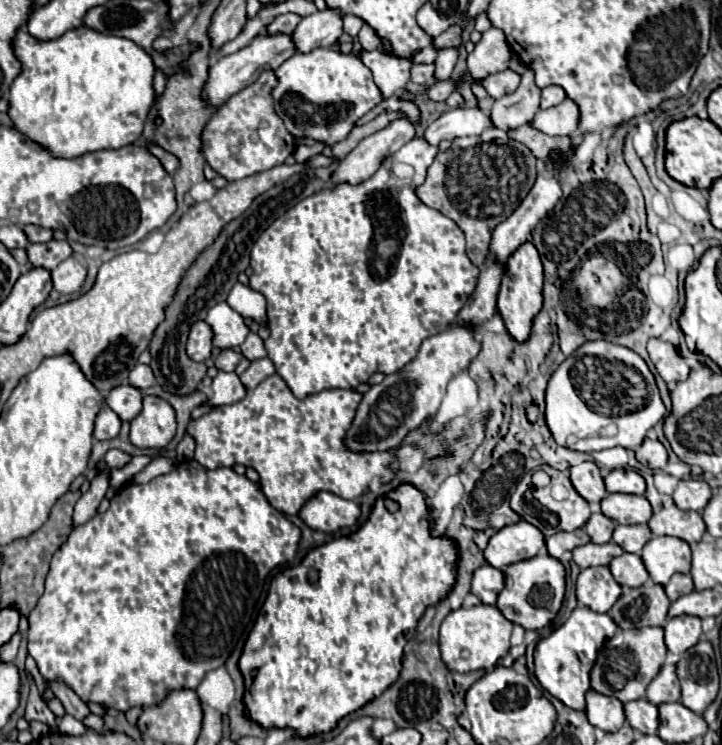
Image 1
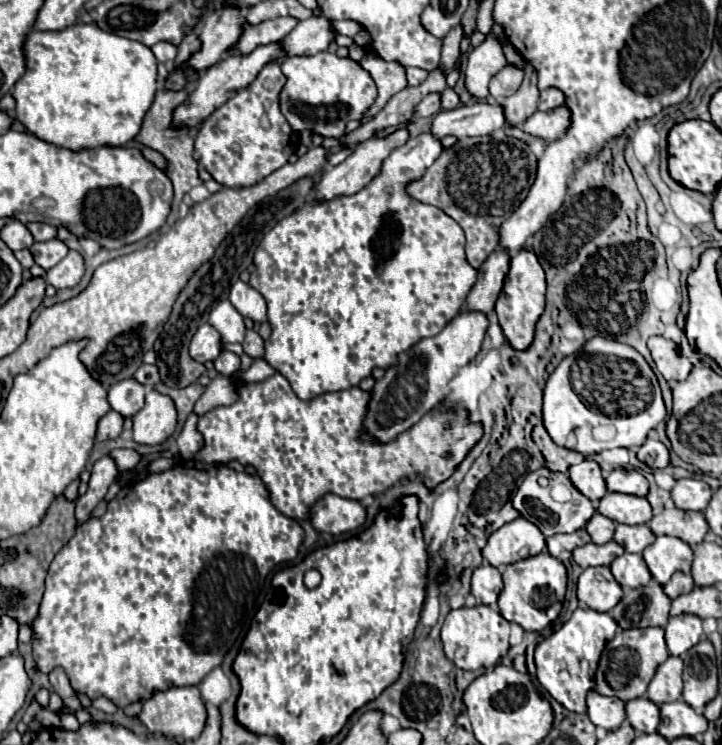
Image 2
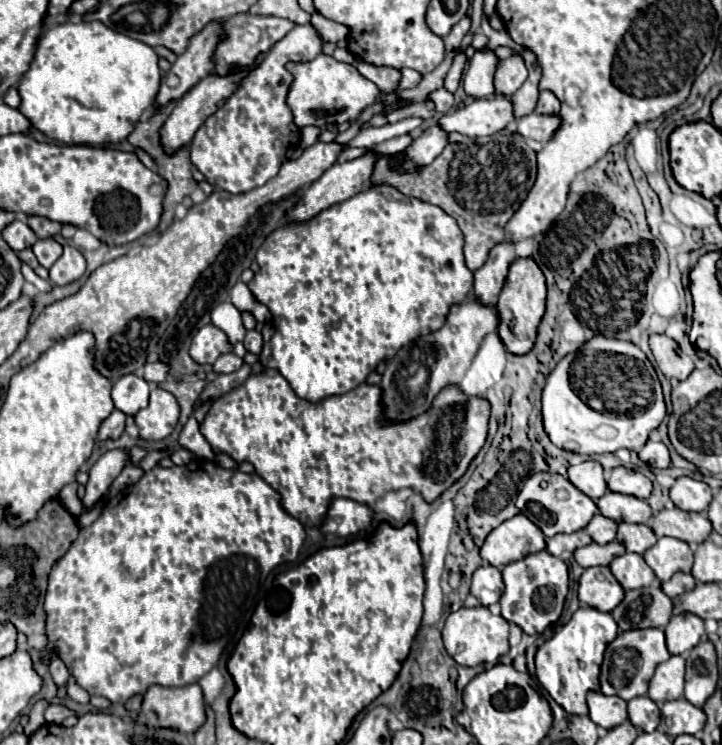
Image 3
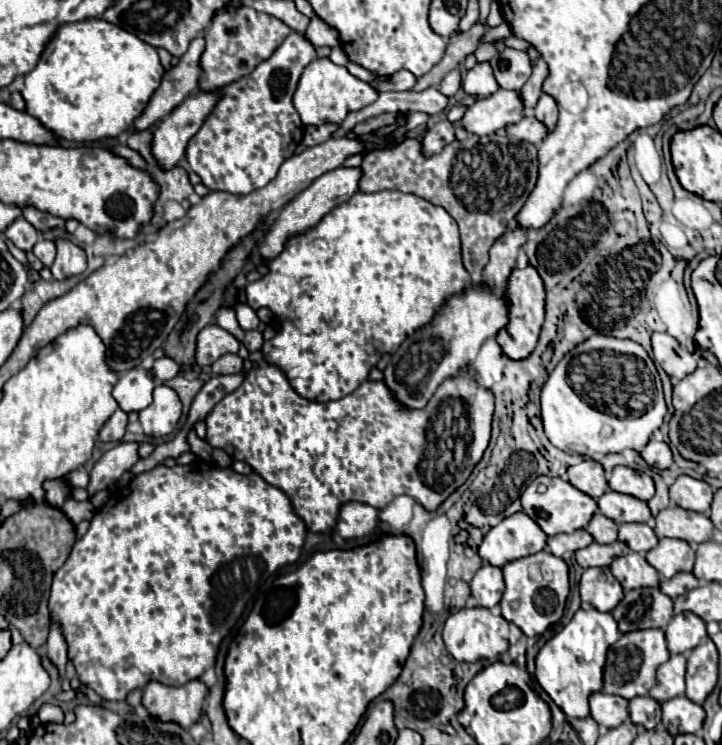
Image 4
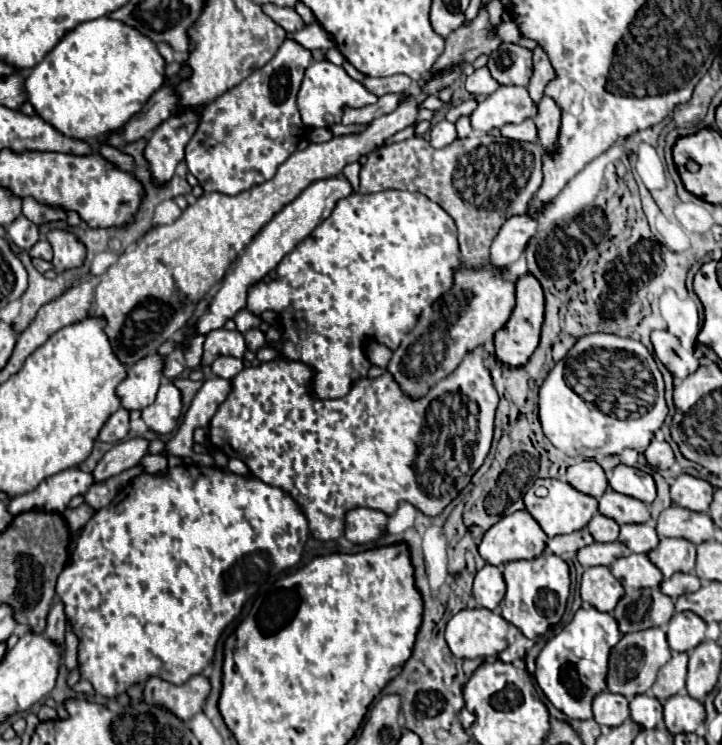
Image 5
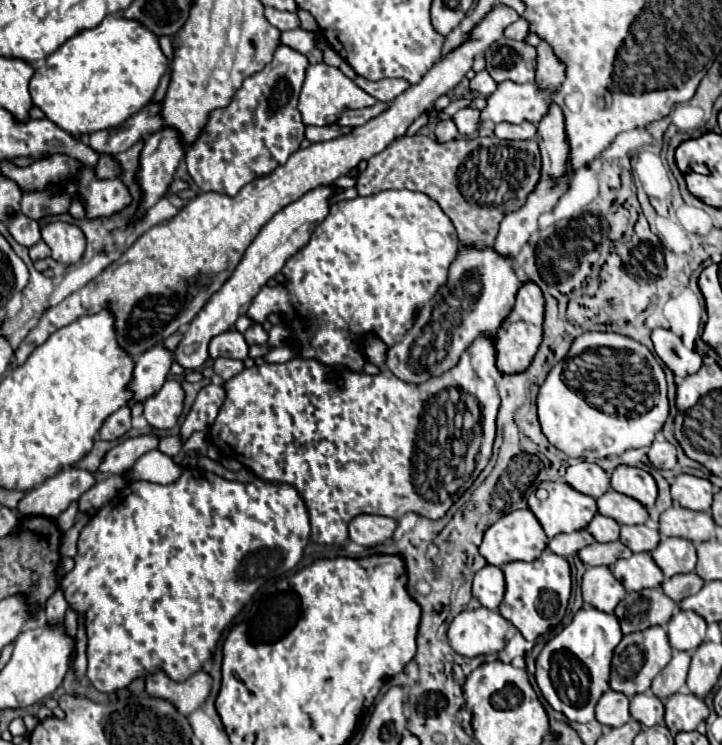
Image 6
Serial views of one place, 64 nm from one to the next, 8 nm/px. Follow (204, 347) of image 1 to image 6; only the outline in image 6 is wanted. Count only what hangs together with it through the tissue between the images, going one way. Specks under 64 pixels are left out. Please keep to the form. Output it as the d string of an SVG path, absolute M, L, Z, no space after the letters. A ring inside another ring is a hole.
M228 330L228 332L212 338L208 352L210 352L210 358L226 356L226 358L244 360L244 358L248 358L248 344L238 330Z

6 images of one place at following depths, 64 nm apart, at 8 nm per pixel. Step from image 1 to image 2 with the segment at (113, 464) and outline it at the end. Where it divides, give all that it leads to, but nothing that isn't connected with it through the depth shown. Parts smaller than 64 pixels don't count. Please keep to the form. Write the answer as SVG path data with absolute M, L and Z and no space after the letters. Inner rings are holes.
M112 450L110 456L116 460L118 470L132 470L142 460L142 456L136 450Z

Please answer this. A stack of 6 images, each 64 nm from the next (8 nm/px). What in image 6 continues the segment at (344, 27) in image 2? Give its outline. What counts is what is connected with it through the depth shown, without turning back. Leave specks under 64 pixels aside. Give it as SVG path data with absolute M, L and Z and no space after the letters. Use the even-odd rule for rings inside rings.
M302 28L286 30L280 36L280 44L282 46L290 46L292 50L298 50L300 54L308 54L314 48L314 42L316 42L316 34L306 32Z

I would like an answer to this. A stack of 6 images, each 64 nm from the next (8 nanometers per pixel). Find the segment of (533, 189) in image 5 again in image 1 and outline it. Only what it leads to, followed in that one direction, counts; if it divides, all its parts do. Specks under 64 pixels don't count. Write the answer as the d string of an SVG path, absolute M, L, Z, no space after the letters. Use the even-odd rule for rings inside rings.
M480 136L456 138L446 152L436 156L432 166L428 168L428 176L426 176L424 184L420 184L416 188L416 196L426 206L436 208L438 212L448 216L462 228L462 232L466 234L466 254L474 266L480 266L490 254L492 230L518 208L522 198L526 198L526 194L530 192L534 180L536 180L536 158L524 144L520 144L512 138L506 138L506 136L492 140L492 142L484 142Z

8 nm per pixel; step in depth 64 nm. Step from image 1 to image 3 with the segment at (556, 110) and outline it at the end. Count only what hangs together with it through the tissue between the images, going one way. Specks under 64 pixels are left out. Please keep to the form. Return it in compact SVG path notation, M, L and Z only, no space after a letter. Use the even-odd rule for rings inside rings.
M528 114L524 118L518 120L516 126L516 134L536 140L536 142L548 142L552 132L560 126L560 118L558 116L536 116L536 114Z

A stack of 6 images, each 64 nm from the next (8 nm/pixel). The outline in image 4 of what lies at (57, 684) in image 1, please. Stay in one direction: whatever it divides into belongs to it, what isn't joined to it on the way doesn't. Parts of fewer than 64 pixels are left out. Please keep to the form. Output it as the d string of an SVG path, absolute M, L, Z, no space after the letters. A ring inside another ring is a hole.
M58 622L50 624L46 648L48 648L48 658L58 666L60 676L64 676L64 666L68 660L68 646L66 646L66 638L62 634L62 626Z

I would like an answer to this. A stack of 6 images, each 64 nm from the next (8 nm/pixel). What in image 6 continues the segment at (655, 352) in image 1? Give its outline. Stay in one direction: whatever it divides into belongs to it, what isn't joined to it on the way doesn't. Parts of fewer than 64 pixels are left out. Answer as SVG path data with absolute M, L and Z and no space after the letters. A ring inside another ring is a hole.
M656 328L652 330L652 342L656 354L662 358L662 362L674 372L674 376L690 376L700 370L702 358L694 350L688 350L680 336L676 336L672 330Z

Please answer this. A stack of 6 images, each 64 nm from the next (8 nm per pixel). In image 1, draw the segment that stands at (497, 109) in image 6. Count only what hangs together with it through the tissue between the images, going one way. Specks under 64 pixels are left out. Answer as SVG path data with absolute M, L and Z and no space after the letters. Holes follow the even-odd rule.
M454 108L436 118L424 132L424 138L438 146L442 140L454 140L462 136L480 136L492 128L490 112L482 108Z

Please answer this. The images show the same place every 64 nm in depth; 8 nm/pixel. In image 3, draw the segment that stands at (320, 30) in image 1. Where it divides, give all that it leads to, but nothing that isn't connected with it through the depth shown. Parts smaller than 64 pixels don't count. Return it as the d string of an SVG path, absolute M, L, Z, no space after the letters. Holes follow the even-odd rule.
M312 24L294 26L282 42L270 48L264 60L250 70L234 94L220 106L206 122L198 128L190 142L190 160L206 176L206 182L214 188L242 194L264 186L274 178L286 162L298 142L300 128L294 124L290 106L286 106L286 94L294 76L286 70L288 62L310 62L322 52L322 40L318 38Z

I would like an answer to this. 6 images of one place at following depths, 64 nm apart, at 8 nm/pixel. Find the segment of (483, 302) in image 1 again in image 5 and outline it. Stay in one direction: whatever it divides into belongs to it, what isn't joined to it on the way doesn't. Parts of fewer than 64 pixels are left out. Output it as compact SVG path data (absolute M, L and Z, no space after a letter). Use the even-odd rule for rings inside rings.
M526 212L510 216L492 242L490 262L498 268L508 270L508 266L514 260L518 260L518 256L522 254L526 242L534 232L536 232L536 222L534 218L526 218Z

